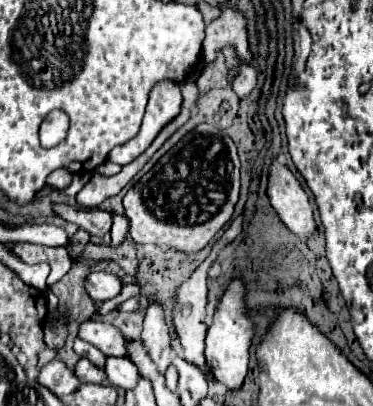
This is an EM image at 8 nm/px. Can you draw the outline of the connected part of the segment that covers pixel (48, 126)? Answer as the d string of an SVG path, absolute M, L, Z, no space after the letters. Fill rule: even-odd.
M61 110L50 112L39 129L39 140L42 147L54 147L67 135L69 117Z

